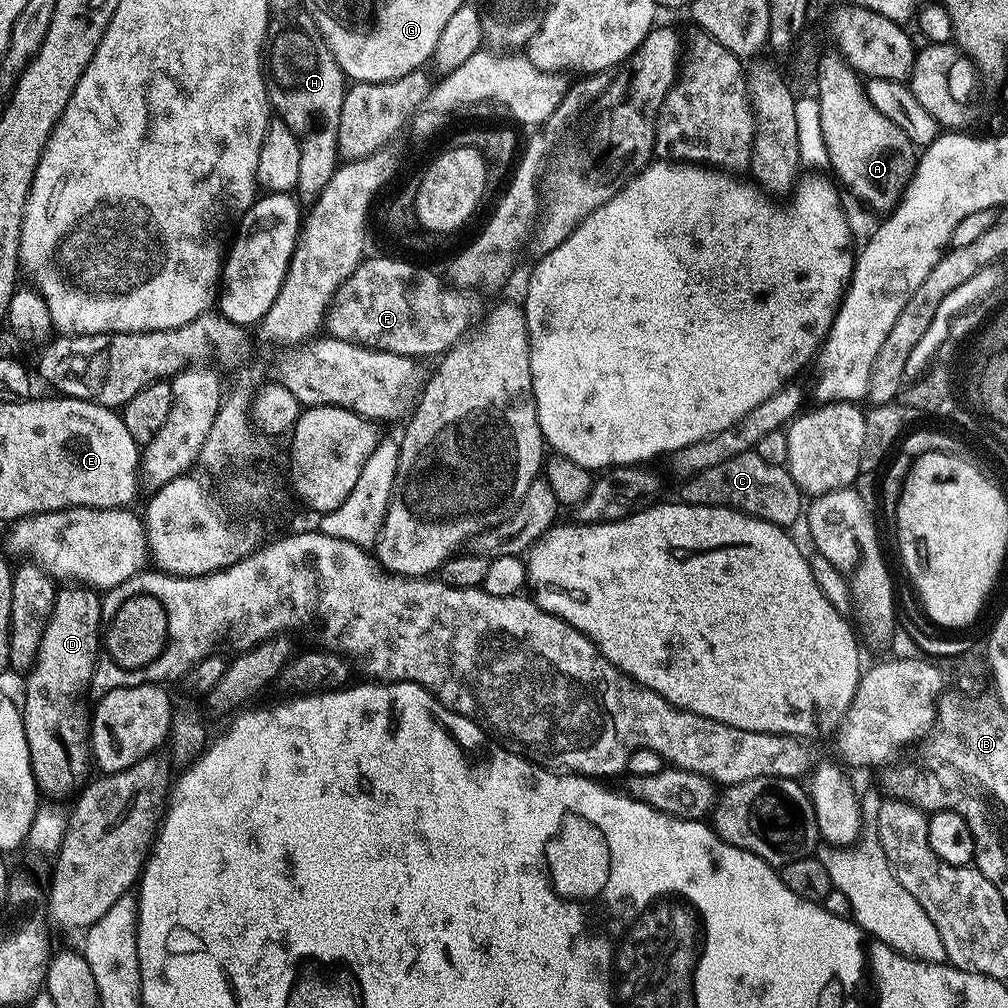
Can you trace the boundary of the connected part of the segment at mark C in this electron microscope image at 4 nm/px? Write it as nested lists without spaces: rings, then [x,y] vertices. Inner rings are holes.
[[[755,450],[746,454],[738,454],[738,458],[730,458],[727,462],[718,462],[718,466],[710,466],[710,470],[696,472],[687,477],[680,488],[679,499],[694,506],[710,506],[711,508],[732,508],[736,512],[744,512],[759,520],[788,530],[796,519],[801,519],[806,508],[806,500],[794,478],[785,466],[770,466],[770,462],[762,462]]]

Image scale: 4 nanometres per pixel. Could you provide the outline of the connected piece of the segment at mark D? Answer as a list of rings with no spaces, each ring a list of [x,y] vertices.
[[[80,582],[69,585],[69,588],[57,587],[52,613],[46,622],[36,660],[26,673],[28,681],[24,684],[24,704],[22,700],[26,742],[30,746],[30,762],[32,772],[36,775],[36,783],[40,786],[50,784],[58,790],[72,787],[87,770],[88,764],[90,768],[90,724],[85,713],[84,716],[80,713],[80,704],[76,699],[84,687],[92,684],[96,662],[102,655],[101,593]]]

